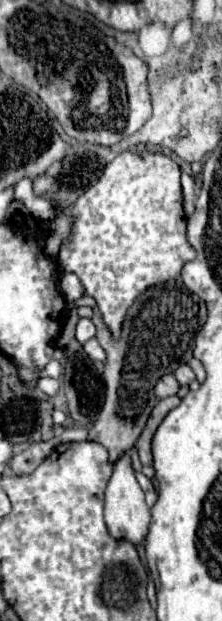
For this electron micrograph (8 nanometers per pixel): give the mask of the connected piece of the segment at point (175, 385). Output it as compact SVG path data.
M167 374L167 376L161 376L155 384L155 396L157 398L167 398L167 396L173 396L177 394L179 390L179 382L175 380L173 374Z

